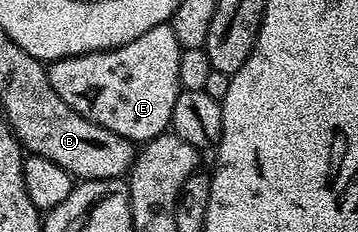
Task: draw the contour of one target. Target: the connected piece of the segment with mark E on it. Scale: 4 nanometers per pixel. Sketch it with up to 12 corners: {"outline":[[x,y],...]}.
{"outline":[[172,23],[48,65],[55,94],[134,142],[170,127]]}

